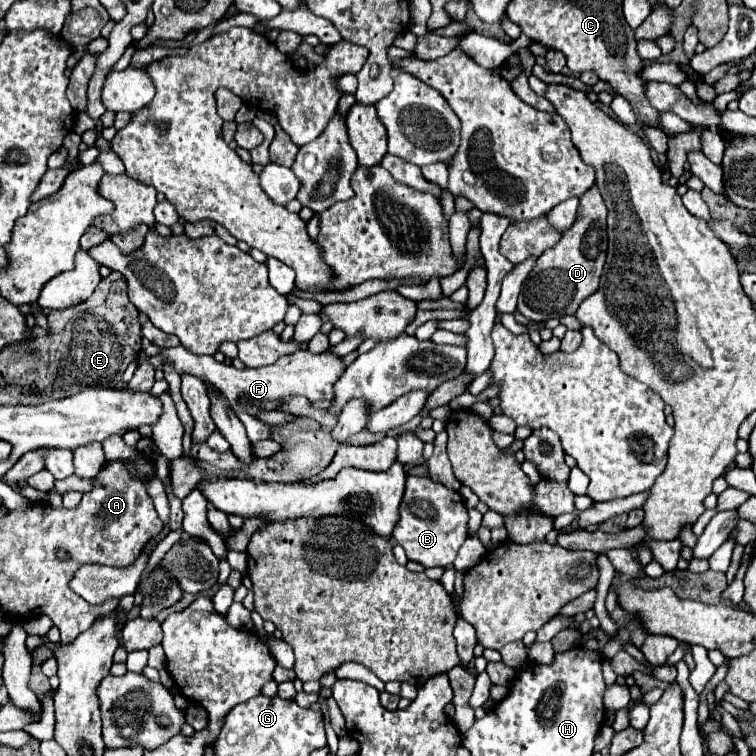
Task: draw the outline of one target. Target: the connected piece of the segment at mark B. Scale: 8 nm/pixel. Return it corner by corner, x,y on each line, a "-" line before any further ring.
407,477
407,487
401,503
399,527
393,531
393,541
399,543
411,561
423,567
449,567
453,565
459,547
469,537
469,513
457,491
429,479

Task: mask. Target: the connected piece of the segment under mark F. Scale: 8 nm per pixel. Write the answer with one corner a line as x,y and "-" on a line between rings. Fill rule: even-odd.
183,345
161,349
159,355
145,357
145,361
151,363
155,369
171,365
181,375
187,373
187,375
195,375
203,381
209,381
225,395
225,399
229,401
229,407
235,413
249,413
253,417
259,411
275,409
281,401
285,401
291,395
303,395
309,401
317,401
317,399
331,401
333,399
333,383
345,371
345,365
331,351
325,351
321,355
311,355
309,351
295,351
291,355
285,355
283,359
279,359
273,365
259,367
259,369
243,369
243,371
239,371
227,363
217,363
211,355
191,353

